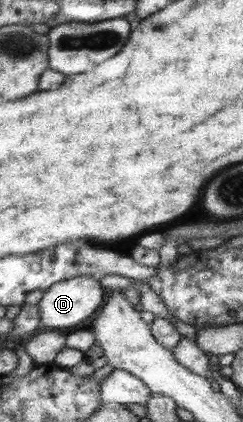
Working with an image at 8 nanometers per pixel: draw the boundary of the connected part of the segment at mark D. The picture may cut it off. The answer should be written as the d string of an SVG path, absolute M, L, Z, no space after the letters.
M75 276L47 288L38 301L40 325L50 330L73 327L87 319L103 301L103 288L95 276Z

